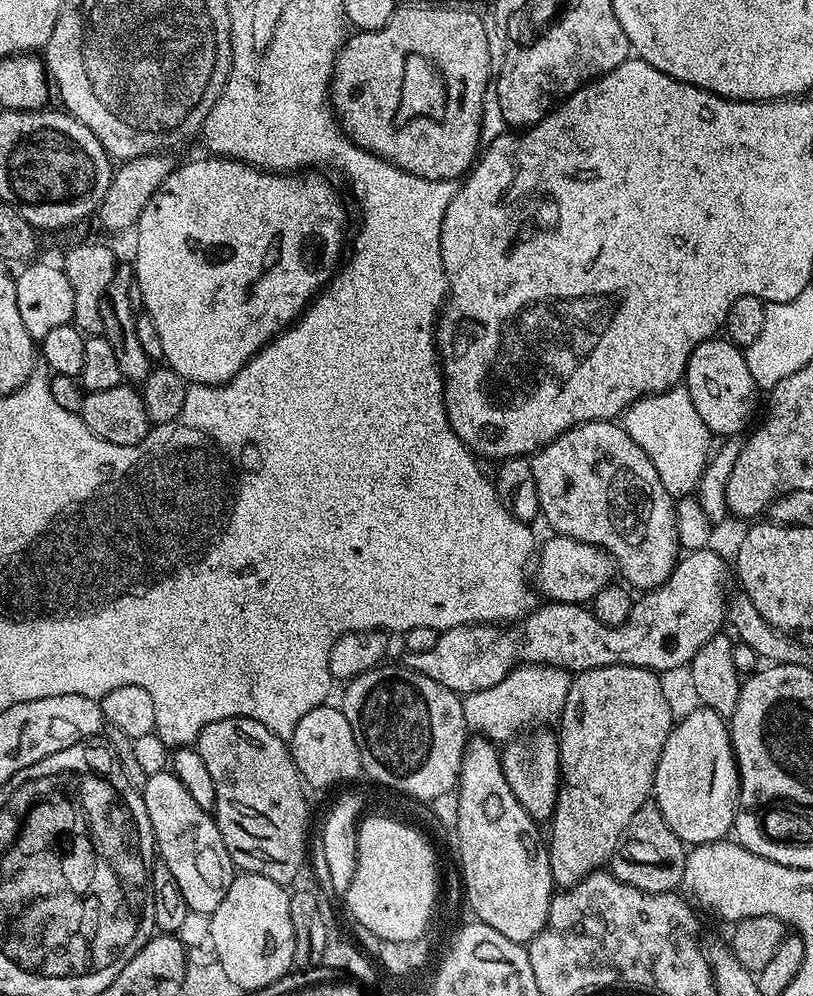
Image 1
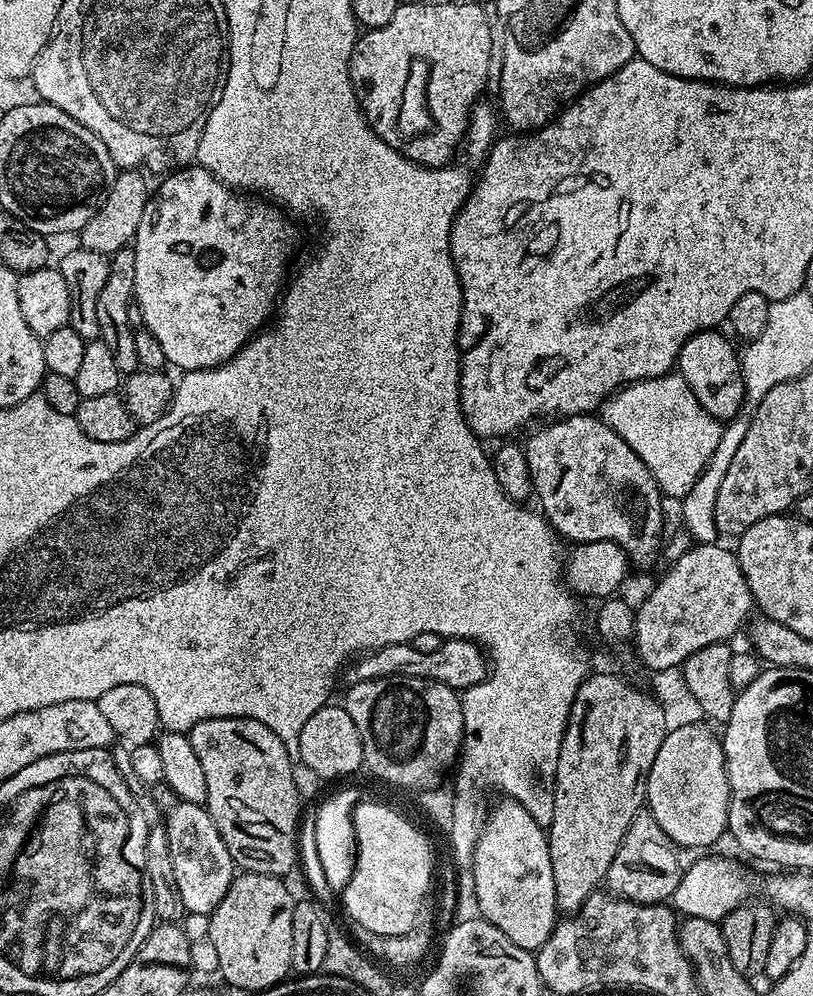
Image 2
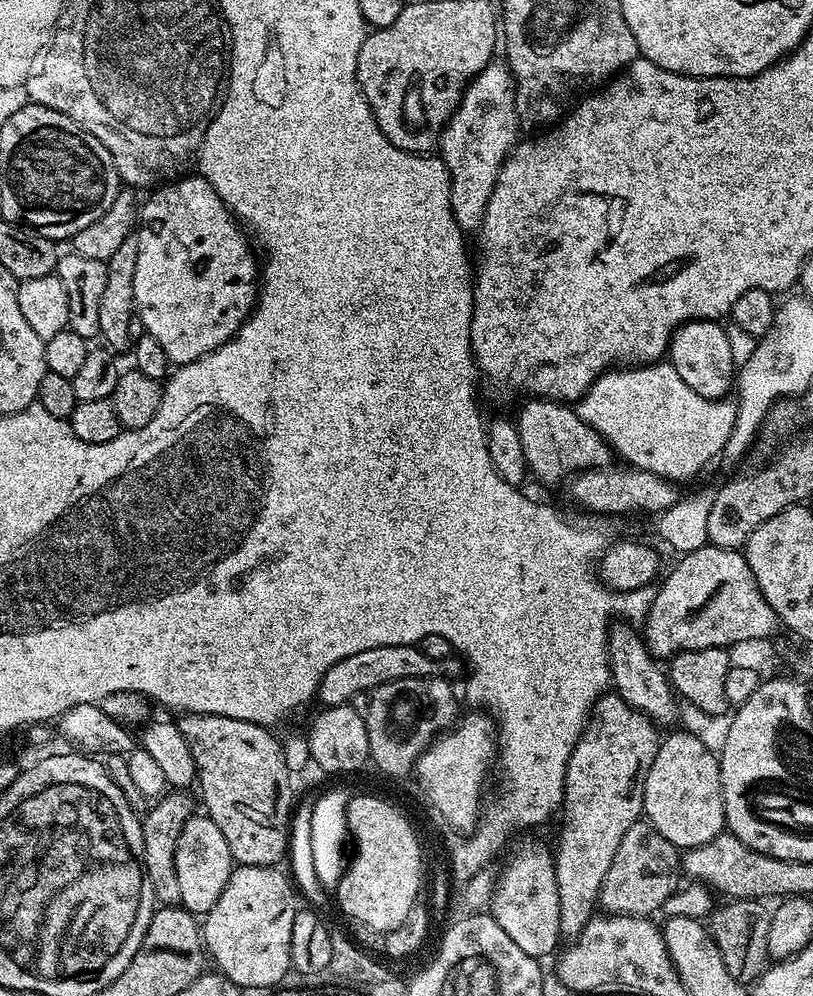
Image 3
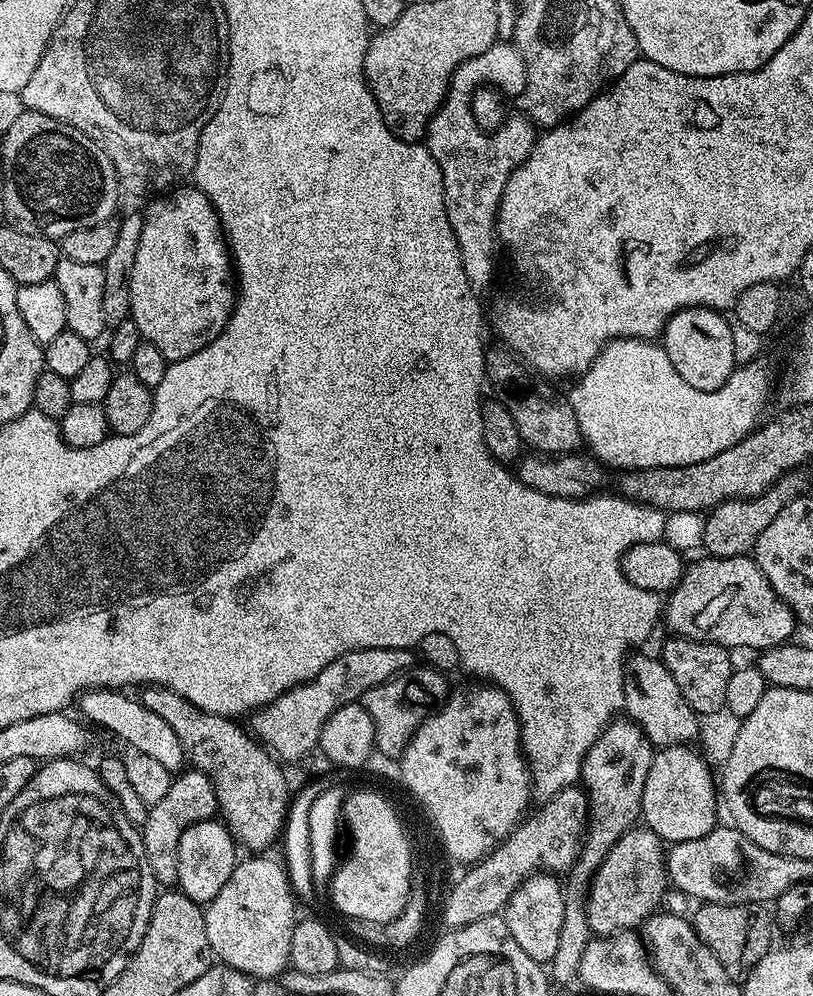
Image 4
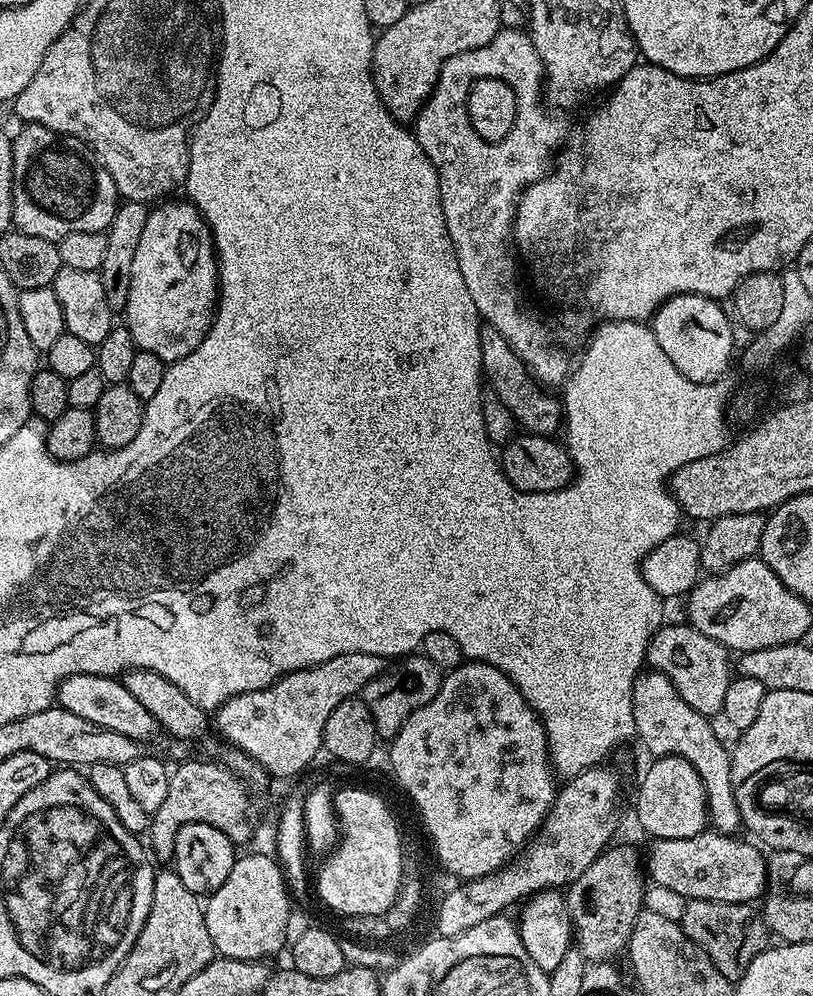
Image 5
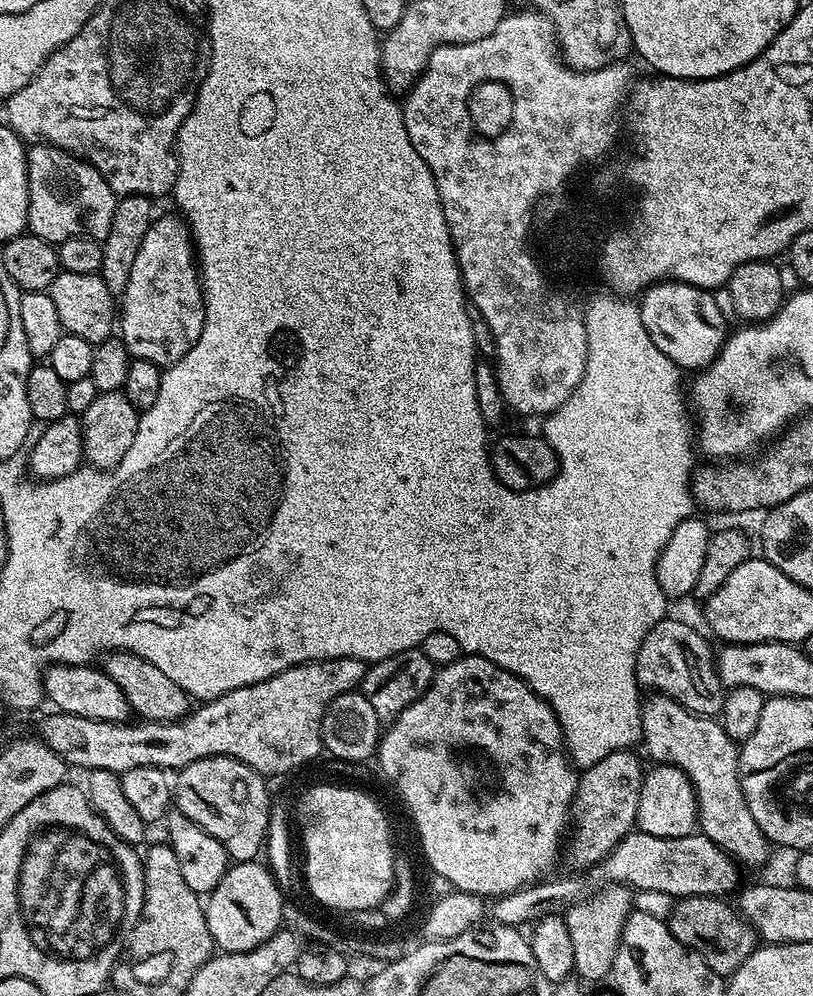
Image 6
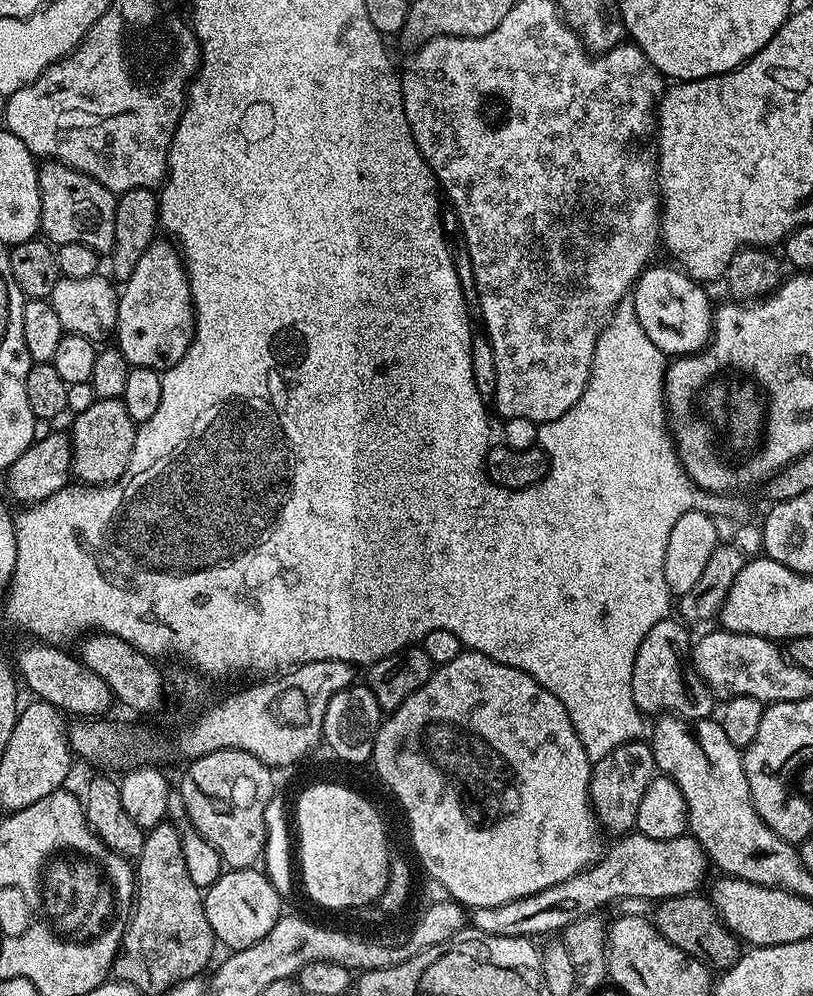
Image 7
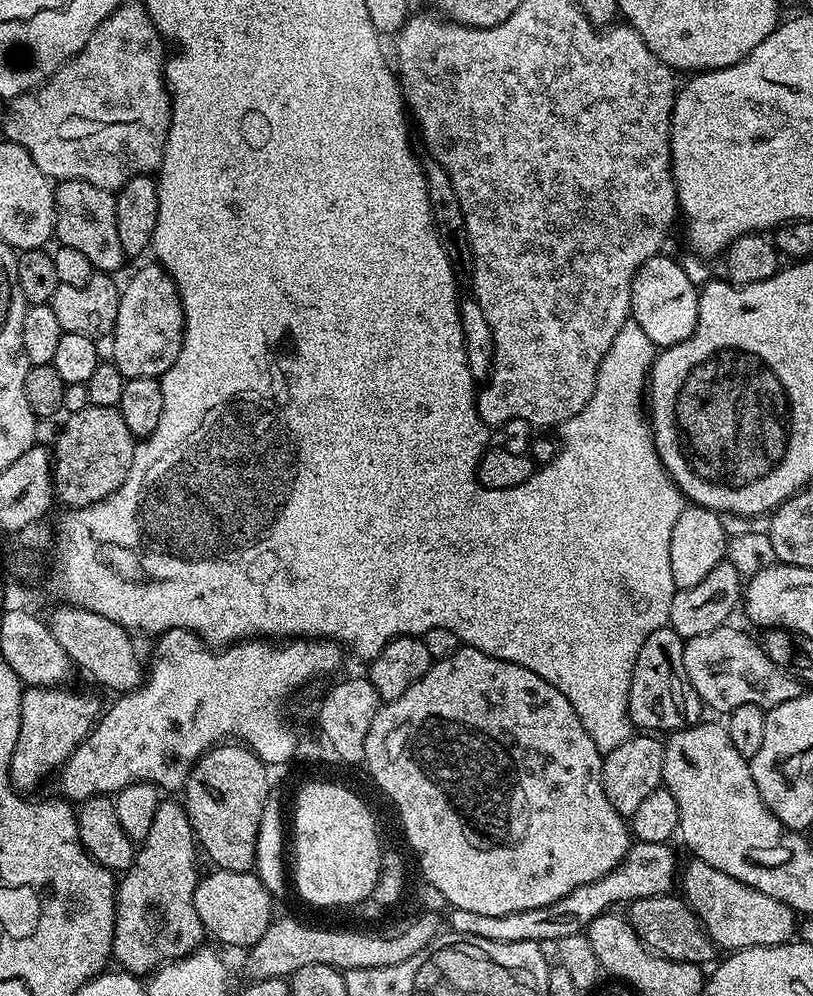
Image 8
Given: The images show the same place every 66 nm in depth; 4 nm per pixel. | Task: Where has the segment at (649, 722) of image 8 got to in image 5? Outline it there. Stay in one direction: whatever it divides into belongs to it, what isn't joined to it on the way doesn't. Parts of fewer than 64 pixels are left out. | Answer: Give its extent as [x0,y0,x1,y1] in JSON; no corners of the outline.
[646,622,734,718]

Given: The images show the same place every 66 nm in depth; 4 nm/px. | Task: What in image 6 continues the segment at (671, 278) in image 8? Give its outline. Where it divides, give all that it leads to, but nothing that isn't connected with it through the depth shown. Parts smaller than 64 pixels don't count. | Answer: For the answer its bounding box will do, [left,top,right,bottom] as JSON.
[638,280,726,370]

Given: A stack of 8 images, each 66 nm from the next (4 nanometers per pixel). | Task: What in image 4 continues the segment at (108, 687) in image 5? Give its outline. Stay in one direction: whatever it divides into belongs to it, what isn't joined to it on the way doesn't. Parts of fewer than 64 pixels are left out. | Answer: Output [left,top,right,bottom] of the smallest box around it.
[78,688,186,774]

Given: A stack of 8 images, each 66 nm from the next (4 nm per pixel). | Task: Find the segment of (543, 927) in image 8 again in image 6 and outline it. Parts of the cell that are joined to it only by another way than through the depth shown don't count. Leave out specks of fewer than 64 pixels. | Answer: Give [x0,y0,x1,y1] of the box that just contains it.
[490,830,741,928]

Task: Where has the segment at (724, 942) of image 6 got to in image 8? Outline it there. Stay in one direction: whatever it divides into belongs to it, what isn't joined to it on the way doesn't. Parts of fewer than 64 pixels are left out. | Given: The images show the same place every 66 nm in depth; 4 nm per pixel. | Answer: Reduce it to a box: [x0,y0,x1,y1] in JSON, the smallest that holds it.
[626,894,717,966]

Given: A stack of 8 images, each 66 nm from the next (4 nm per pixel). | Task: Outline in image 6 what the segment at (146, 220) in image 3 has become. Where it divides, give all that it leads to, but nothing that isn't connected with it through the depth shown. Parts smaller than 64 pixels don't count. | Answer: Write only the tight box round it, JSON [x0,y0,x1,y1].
[118,215,204,370]

